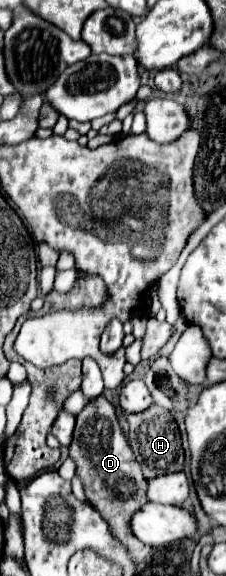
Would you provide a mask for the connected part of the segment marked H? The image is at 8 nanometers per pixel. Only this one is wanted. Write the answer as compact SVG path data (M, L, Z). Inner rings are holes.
M153 404L147 410L139 414L129 414L129 444L137 456L137 462L143 468L143 474L151 480L157 478L159 474L169 474L169 472L181 472L185 466L185 452L181 446L181 434L177 428L177 422L173 420L171 412Z

